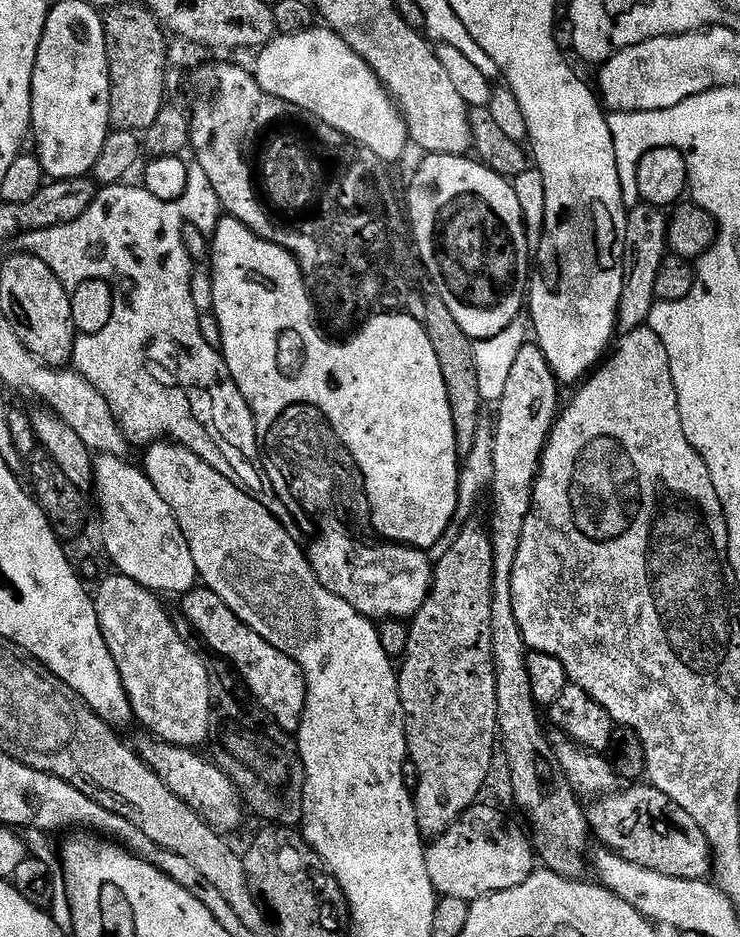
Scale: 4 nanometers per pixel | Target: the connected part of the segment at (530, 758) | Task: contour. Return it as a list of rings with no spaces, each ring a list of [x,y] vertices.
[[[535,342],[524,344],[522,350],[518,352],[513,368],[509,371],[509,377],[505,383],[505,393],[502,394],[502,398],[496,405],[498,420],[495,420],[493,427],[494,474],[488,489],[488,500],[490,498],[490,526],[488,525],[488,532],[492,539],[492,554],[494,556],[490,622],[491,660],[494,662],[495,682],[497,683],[497,733],[502,752],[504,748],[508,758],[508,776],[512,779],[512,796],[516,799],[517,806],[524,811],[525,818],[532,823],[533,833],[531,832],[531,835],[542,853],[543,863],[545,860],[548,863],[545,865],[551,871],[572,878],[577,875],[576,871],[584,864],[584,846],[588,840],[590,841],[588,817],[585,809],[583,807],[580,809],[581,801],[570,786],[570,782],[566,782],[566,778],[556,761],[551,741],[547,735],[544,737],[544,732],[540,729],[540,722],[536,718],[538,708],[530,690],[529,675],[525,670],[525,658],[528,649],[522,638],[522,632],[518,629],[517,618],[514,616],[513,594],[510,591],[510,578],[513,577],[514,558],[517,557],[522,526],[525,525],[525,518],[528,517],[532,506],[532,486],[535,484],[536,473],[540,466],[540,453],[544,451],[544,444],[548,441],[548,433],[551,432],[558,415],[556,403],[559,402],[560,396],[556,393],[556,388],[558,389],[557,378],[550,370],[540,345]]]

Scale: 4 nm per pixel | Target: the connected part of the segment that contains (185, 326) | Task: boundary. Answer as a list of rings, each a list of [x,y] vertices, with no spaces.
[[[195,162],[187,165],[188,185],[176,200],[154,198],[143,186],[136,188],[129,182],[101,187],[96,201],[74,222],[46,230],[25,232],[19,237],[19,247],[31,256],[42,258],[65,286],[75,286],[87,280],[104,280],[112,288],[110,322],[98,334],[77,335],[72,351],[71,367],[79,372],[110,406],[116,424],[129,445],[147,445],[156,438],[171,437],[183,448],[197,452],[210,461],[230,482],[241,488],[256,490],[260,476],[242,461],[236,460],[232,448],[252,448],[258,433],[246,398],[238,390],[223,356],[203,341],[199,330],[201,312],[191,301],[191,278],[194,261],[184,245],[186,225],[201,230],[215,229],[222,209],[206,170]]]

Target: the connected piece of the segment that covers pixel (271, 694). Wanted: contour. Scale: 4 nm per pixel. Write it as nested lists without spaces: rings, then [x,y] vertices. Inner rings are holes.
[[[197,586],[192,591],[183,593],[181,600],[184,601],[181,602],[180,608],[184,611],[185,618],[192,623],[193,630],[218,655],[225,656],[236,667],[237,674],[244,679],[244,684],[252,691],[253,698],[260,703],[257,705],[271,716],[272,721],[283,732],[299,732],[308,693],[304,671],[289,656],[270,646],[266,638],[243,624],[234,614],[234,610],[230,610],[230,606],[226,606],[226,602],[208,588]]]

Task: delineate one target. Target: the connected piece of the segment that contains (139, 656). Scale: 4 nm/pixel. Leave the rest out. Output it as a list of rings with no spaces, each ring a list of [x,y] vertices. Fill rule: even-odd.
[[[111,574],[99,581],[100,589],[94,592],[94,603],[98,614],[98,626],[106,646],[118,666],[124,693],[132,707],[133,717],[142,720],[151,735],[165,744],[177,744],[180,748],[199,749],[199,744],[209,743],[208,731],[214,718],[212,693],[214,685],[208,677],[208,668],[204,660],[180,637],[178,629],[172,625],[166,609],[160,605],[161,597],[157,593],[143,588],[138,582],[119,574]]]

